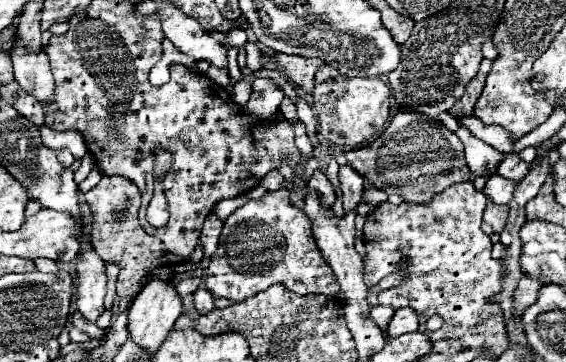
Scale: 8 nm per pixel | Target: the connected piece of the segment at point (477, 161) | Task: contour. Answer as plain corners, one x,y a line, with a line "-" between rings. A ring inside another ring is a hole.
458,126
456,136
464,142
464,156
468,162
470,172
474,172
476,176
480,174
494,174
498,164
502,162
502,152
494,150
490,144
478,140
466,126

